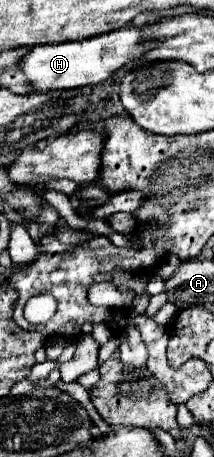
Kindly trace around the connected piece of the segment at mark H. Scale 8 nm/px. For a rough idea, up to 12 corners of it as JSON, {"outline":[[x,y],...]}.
{"outline":[[140,26],[34,46],[36,92],[94,86],[148,50]]}

